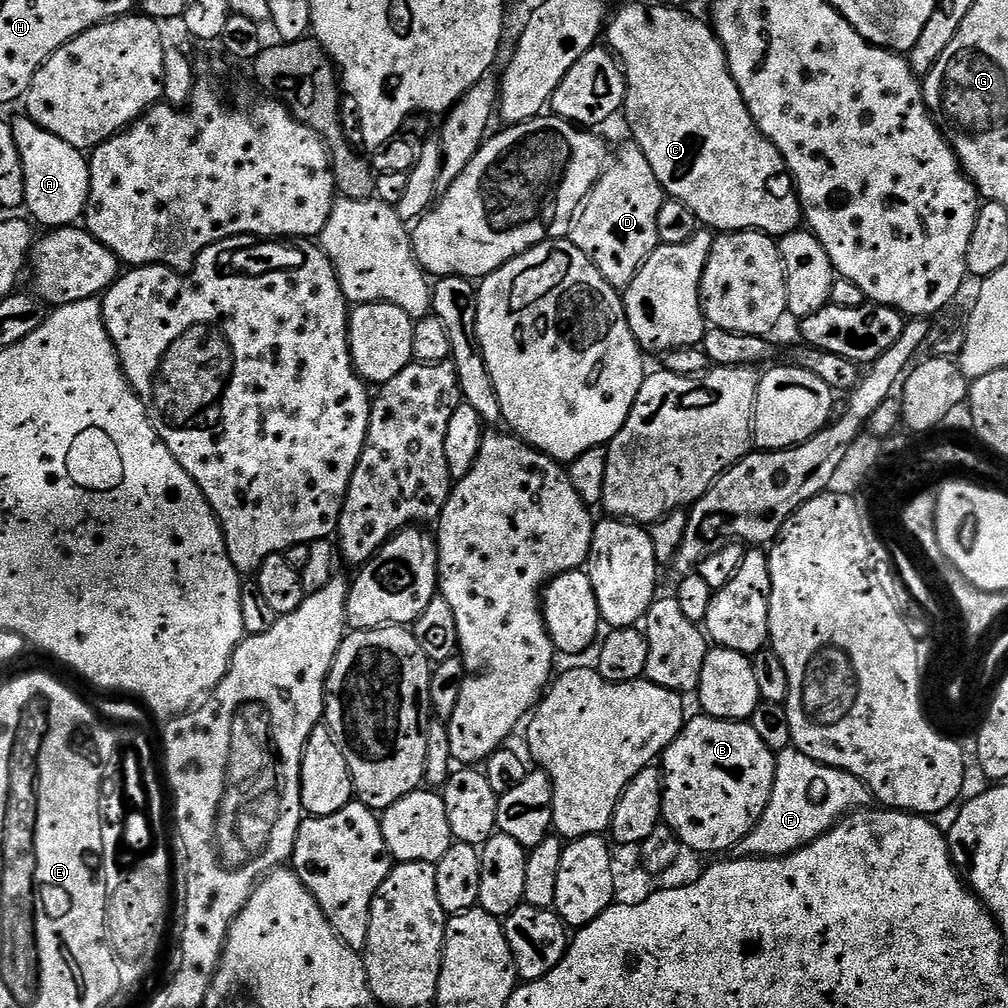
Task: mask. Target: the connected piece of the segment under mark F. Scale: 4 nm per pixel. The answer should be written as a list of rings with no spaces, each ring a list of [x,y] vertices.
[[[791,747],[776,753],[776,777],[770,802],[754,830],[738,846],[748,858],[789,856],[835,828],[845,814],[870,800],[869,789],[858,777],[820,764],[814,758]]]

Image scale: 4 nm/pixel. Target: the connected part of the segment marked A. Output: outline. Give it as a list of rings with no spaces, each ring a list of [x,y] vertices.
[[[20,114],[17,120],[11,121],[11,125],[14,146],[18,146],[24,171],[23,207],[28,208],[27,215],[37,225],[45,224],[45,229],[48,230],[75,225],[83,217],[84,207],[88,205],[89,157],[81,149],[70,146],[70,142],[62,142],[58,134],[42,130],[42,126],[35,124],[27,114]]]

